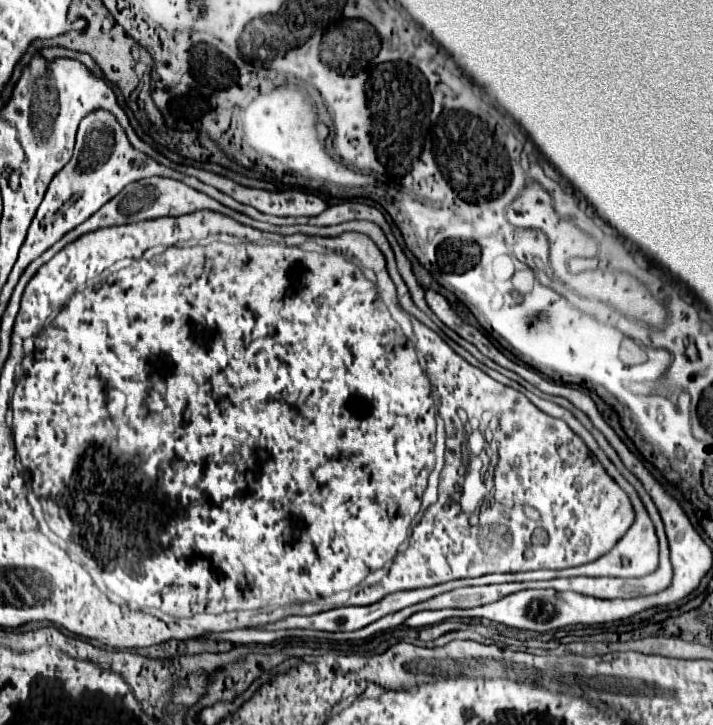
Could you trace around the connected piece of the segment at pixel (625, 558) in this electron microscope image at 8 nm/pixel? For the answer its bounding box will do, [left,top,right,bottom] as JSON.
[568,478,658,578]

